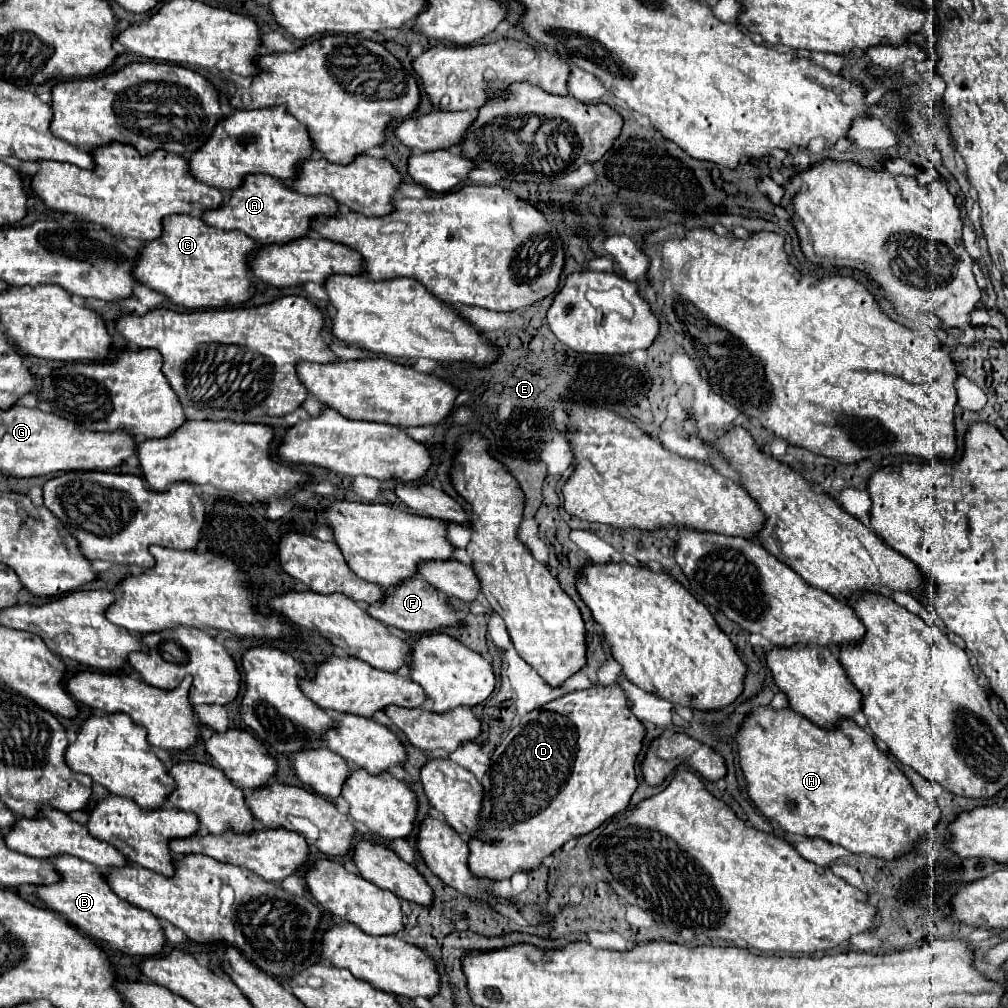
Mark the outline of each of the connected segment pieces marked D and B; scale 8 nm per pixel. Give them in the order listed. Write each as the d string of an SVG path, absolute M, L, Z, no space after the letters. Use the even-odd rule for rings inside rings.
M594 685L590 689L584 689L584 691L574 691L570 695L564 695L552 703L546 703L544 707L540 709L534 709L522 717L518 717L520 723L516 723L506 739L502 741L502 745L494 751L492 755L492 765L490 769L484 773L482 777L482 785L484 785L484 801L482 801L482 811L478 815L478 821L482 825L482 829L478 831L476 837L470 837L468 839L468 849L470 849L470 857L468 857L468 867L470 867L470 873L474 873L476 877L480 879L492 879L492 881L502 881L502 879L510 879L514 873L526 873L530 869L536 869L542 865L544 857L552 855L554 851L558 851L566 841L570 839L578 839L580 835L586 835L590 831L594 831L598 825L602 825L606 819L610 819L612 815L624 811L628 807L628 801L630 797L634 795L638 783L636 783L636 773L634 773L634 761L636 761L636 755L642 747L642 739L644 739L644 725L632 715L632 711L628 709L628 701L626 701L626 695L622 691L622 687L604 687L604 685Z
M72 855L52 857L50 863L58 871L60 881L54 885L36 885L34 887L36 897L44 907L52 909L54 913L60 913L84 935L88 935L96 941L110 943L126 955L152 957L162 951L166 937L164 937L164 931L162 931L158 919L152 913L116 897L116 893L112 893L112 889L108 889L108 883L104 881L104 877L100 877L100 871L94 865L88 865L86 861L80 861Z

